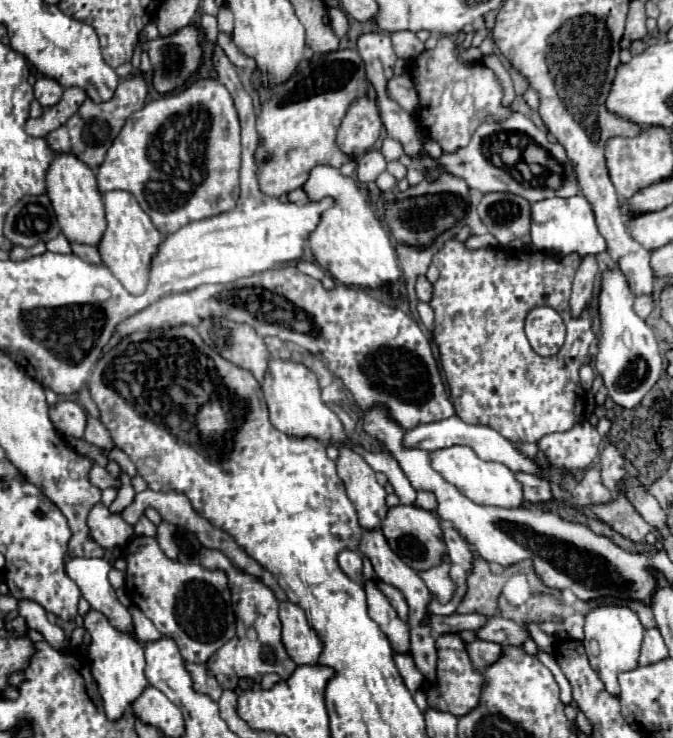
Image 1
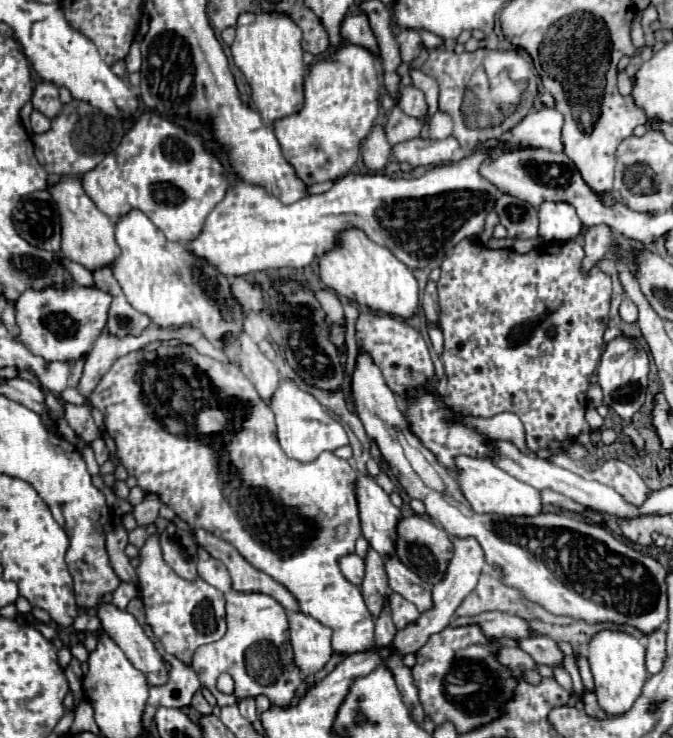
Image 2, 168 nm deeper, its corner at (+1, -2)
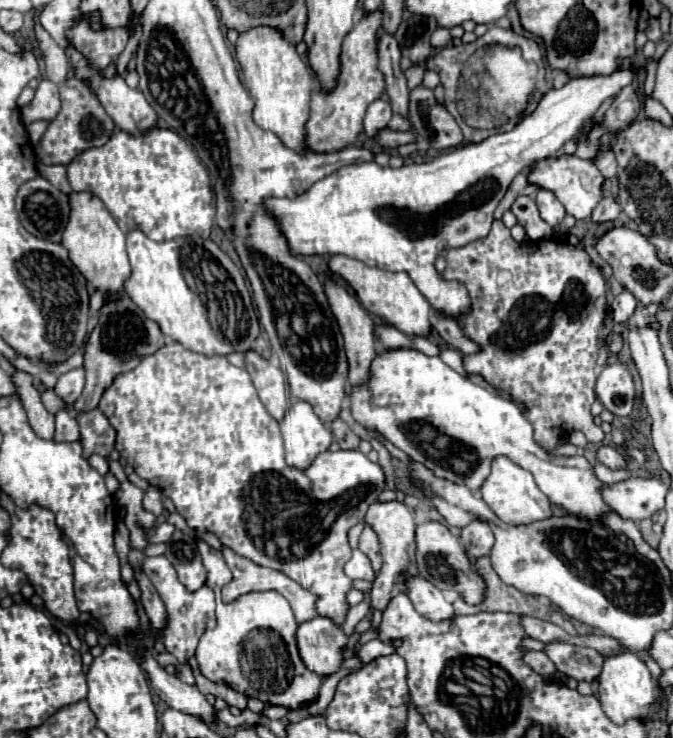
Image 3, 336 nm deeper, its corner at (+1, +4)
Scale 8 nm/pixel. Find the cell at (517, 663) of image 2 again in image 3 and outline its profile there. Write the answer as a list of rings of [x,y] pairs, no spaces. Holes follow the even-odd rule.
[[[528,651],[528,653],[524,653],[524,663],[528,667],[532,667],[536,673],[544,675],[544,677],[552,677],[552,673],[556,671],[554,663],[542,651]]]

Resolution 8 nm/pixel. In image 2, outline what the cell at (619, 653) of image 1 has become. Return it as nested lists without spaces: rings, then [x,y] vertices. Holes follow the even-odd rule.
[[[600,631],[588,645],[588,661],[596,683],[598,705],[612,717],[624,715],[634,701],[640,697],[642,687],[648,679],[648,671],[644,667],[646,647],[640,639],[634,639],[622,631]]]

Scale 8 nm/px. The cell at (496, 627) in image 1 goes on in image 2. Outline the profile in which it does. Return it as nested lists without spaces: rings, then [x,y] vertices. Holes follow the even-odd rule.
[[[546,635],[520,639],[518,643],[520,643],[520,649],[526,651],[540,665],[548,665],[554,669],[554,667],[562,667],[564,663],[564,653],[560,651],[558,643]]]

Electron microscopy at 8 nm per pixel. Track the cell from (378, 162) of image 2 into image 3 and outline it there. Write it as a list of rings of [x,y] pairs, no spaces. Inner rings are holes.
[[[376,99],[368,111],[366,111],[366,117],[364,117],[364,135],[374,139],[378,135],[378,131],[382,131],[384,127],[388,127],[388,121],[392,117],[392,109],[390,109],[390,103],[388,101],[382,101],[382,99]]]

